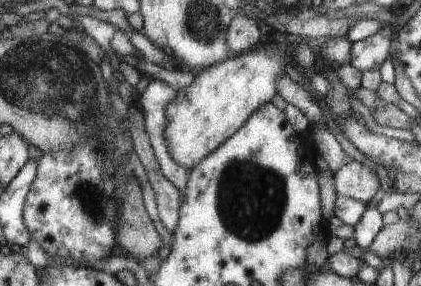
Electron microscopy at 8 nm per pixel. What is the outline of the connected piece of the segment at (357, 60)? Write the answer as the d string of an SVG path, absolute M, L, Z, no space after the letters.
M389 23L372 36L353 44L349 63L362 72L378 69L390 57L390 42L392 40L392 27Z

